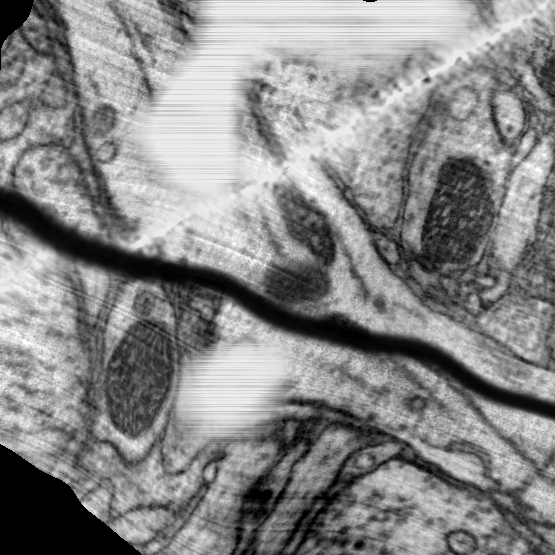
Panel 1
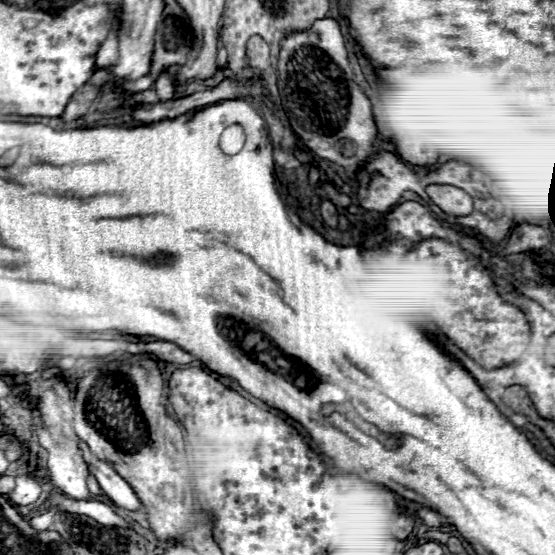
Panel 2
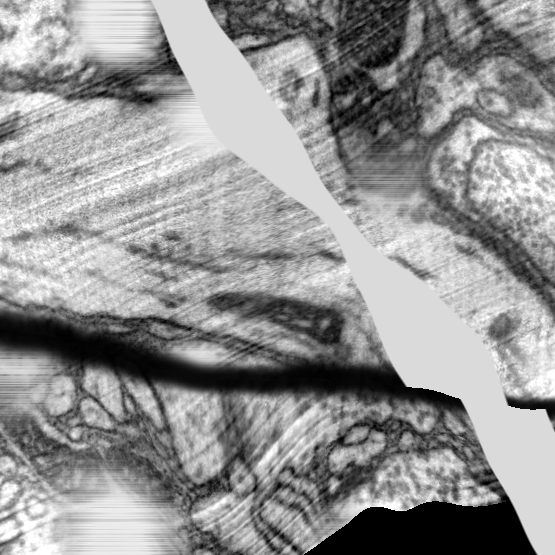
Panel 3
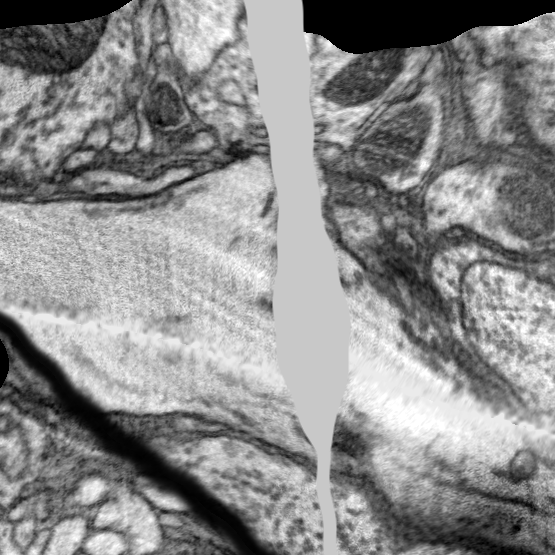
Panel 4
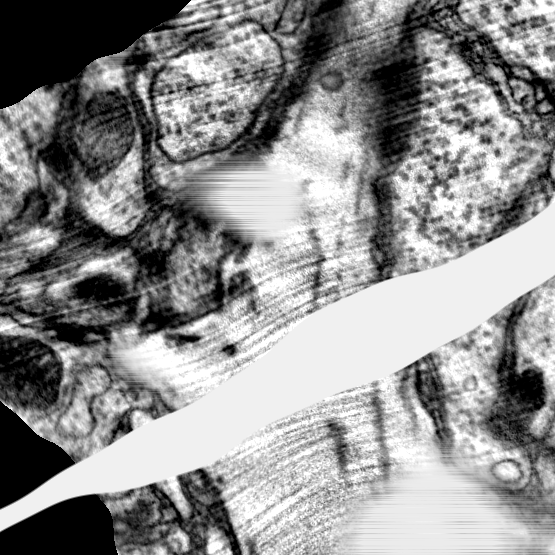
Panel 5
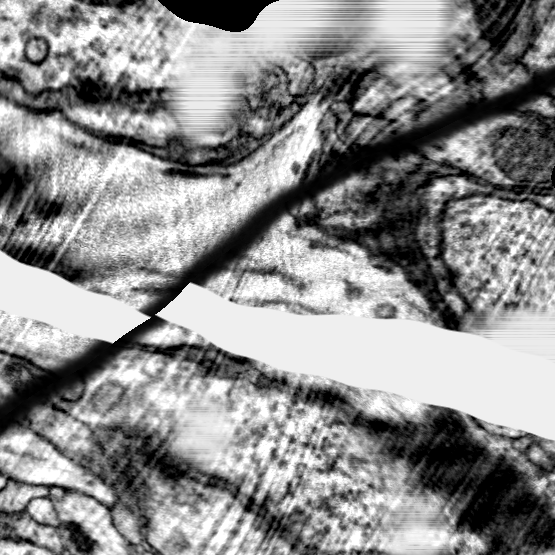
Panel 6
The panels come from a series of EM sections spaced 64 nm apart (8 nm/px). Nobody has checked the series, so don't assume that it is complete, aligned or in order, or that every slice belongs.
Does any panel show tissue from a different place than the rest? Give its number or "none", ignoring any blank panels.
none

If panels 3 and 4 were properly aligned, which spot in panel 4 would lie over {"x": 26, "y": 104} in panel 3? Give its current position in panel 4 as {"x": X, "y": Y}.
{"x": 0, "y": 212}

